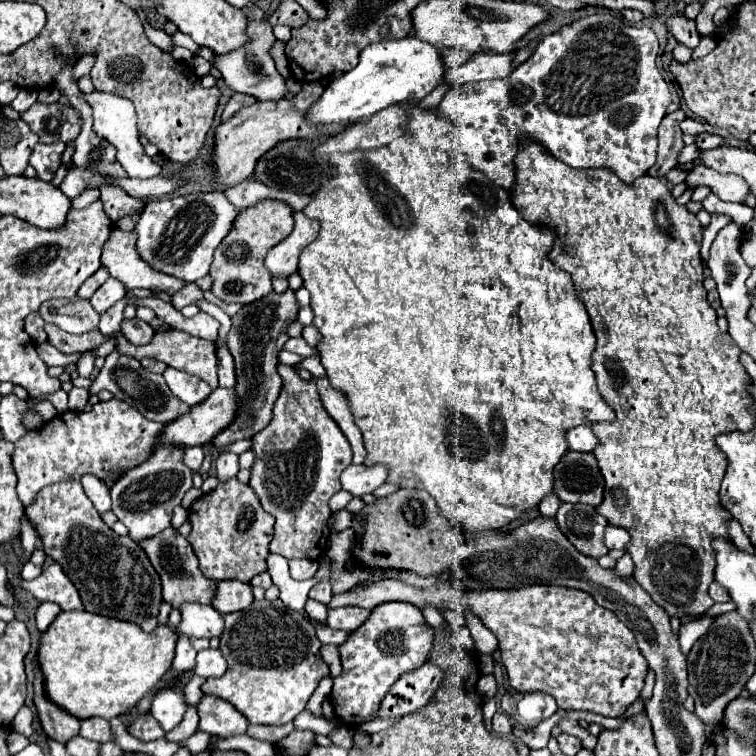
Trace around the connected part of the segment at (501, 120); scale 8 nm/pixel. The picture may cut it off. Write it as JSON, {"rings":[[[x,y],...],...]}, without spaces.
{"rings":[[[600,10],[546,36],[534,54],[506,78],[448,90],[438,106],[438,116],[448,118],[453,124],[456,140],[468,164],[484,172],[496,186],[506,188],[508,196],[514,188],[514,158],[520,140],[536,140],[550,156],[572,168],[608,168],[616,172],[624,184],[632,184],[656,162],[658,126],[672,102],[670,86],[656,68],[656,56],[658,38],[650,28],[632,28],[618,14]]]}

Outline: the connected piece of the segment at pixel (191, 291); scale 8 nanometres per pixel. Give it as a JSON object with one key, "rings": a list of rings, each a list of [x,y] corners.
{"rings":[[[184,284],[184,288],[180,288],[180,292],[174,292],[172,304],[174,304],[174,308],[182,310],[188,304],[196,304],[200,298],[202,298],[202,290],[196,284]]]}

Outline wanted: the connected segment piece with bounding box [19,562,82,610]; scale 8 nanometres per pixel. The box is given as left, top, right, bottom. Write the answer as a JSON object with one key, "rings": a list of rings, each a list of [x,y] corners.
{"rings":[[[56,562],[46,566],[36,580],[22,581],[19,588],[32,592],[40,602],[58,604],[62,610],[82,610],[78,590]]]}

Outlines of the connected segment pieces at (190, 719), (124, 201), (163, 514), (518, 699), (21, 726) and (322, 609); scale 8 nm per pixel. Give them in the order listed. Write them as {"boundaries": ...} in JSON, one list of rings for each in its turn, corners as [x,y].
{"boundaries":[[[[186,702],[186,712],[184,712],[184,720],[182,720],[182,728],[176,728],[170,732],[170,736],[178,738],[178,740],[184,740],[188,736],[192,736],[192,732],[196,732],[198,728],[198,714],[194,710],[194,706],[190,706]]],[[[100,186],[102,194],[102,206],[108,218],[116,224],[124,216],[134,216],[140,210],[144,210],[144,202],[130,198],[122,188],[118,186]]],[[[160,444],[150,460],[132,468],[122,480],[116,480],[110,488],[112,512],[128,528],[128,536],[136,542],[152,538],[170,526],[172,510],[192,488],[192,470],[184,464],[184,446]]],[[[528,692],[528,694],[506,694],[502,698],[502,710],[520,726],[530,728],[550,718],[558,706],[552,696],[544,692]]],[[[24,706],[12,720],[12,730],[14,732],[20,732],[24,736],[30,736],[34,730],[32,730],[32,712],[28,706]]],[[[308,600],[308,602],[306,602],[306,614],[308,614],[312,620],[316,620],[316,622],[320,622],[320,624],[324,624],[324,626],[326,626],[328,608],[326,608],[324,604],[314,602],[314,600]]]]}

